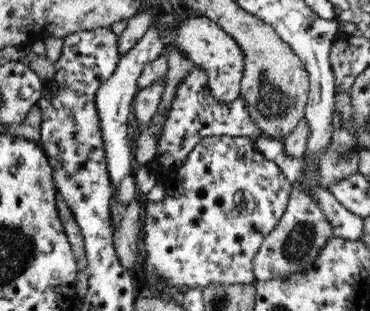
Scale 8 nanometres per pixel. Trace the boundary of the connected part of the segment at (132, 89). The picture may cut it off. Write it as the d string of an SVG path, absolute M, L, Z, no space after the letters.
M150 27L148 33L137 43L125 57L120 57L117 67L107 81L99 87L99 92L96 96L96 107L100 121L100 130L102 131L103 147L107 169L110 175L112 185L112 196L110 199L110 218L109 227L111 236L115 237L121 221L123 221L123 205L119 199L119 189L121 182L125 177L131 174L133 167L133 146L129 144L131 135L129 135L129 117L131 117L131 104L134 102L137 93L140 91L138 87L138 79L143 73L143 69L147 63L155 61L157 57L162 55L161 38L159 38L158 27Z

